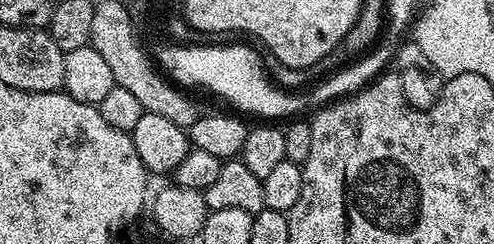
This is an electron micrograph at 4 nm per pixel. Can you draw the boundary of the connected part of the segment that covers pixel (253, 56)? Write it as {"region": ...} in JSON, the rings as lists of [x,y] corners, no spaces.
{"region":[[[238,43],[232,44],[231,47],[174,46],[178,47],[166,47],[156,55],[156,63],[175,84],[185,85],[187,88],[203,87],[204,90],[227,99],[232,106],[239,107],[234,108],[239,112],[251,111],[254,115],[294,117],[297,116],[294,115],[297,111],[303,110],[297,93],[293,90],[281,91],[266,80],[266,75],[262,72],[262,63],[258,60],[257,53],[250,47],[241,47]]]}

